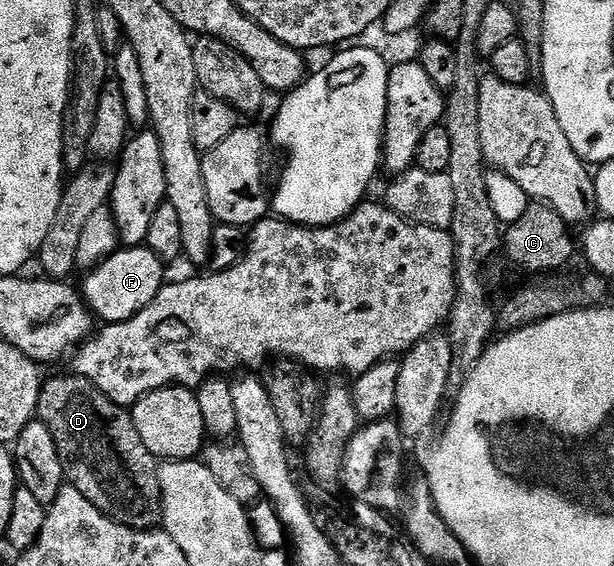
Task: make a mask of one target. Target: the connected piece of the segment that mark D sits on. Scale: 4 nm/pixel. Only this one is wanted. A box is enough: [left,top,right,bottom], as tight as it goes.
[36,374,162,530]

